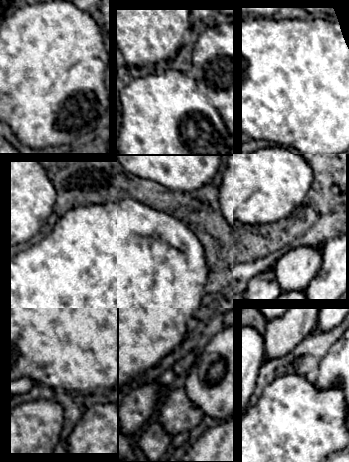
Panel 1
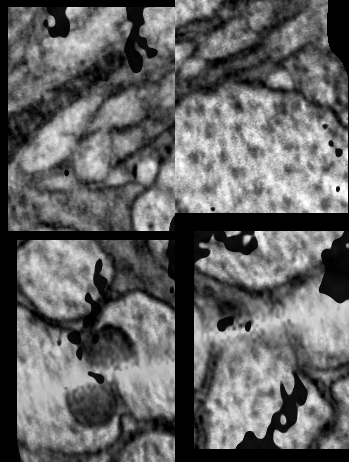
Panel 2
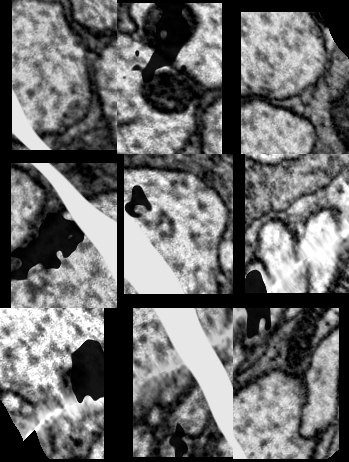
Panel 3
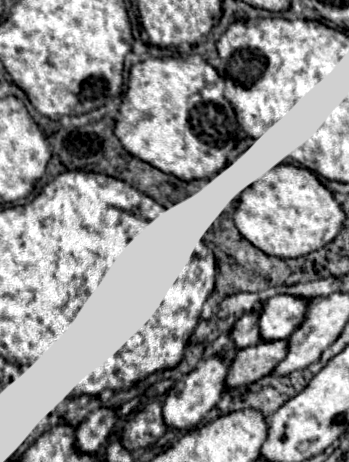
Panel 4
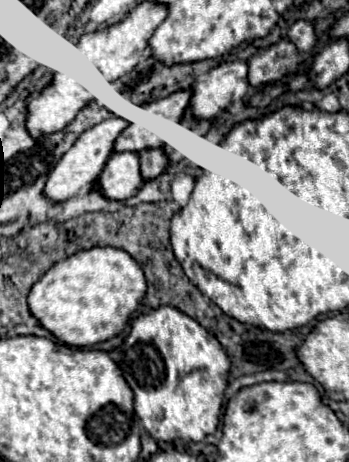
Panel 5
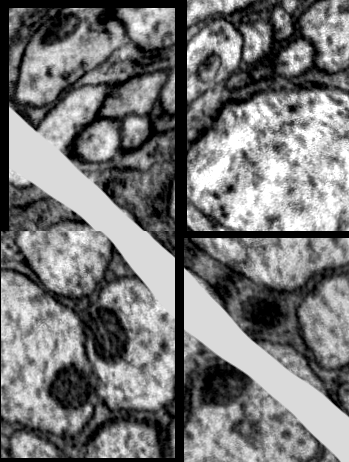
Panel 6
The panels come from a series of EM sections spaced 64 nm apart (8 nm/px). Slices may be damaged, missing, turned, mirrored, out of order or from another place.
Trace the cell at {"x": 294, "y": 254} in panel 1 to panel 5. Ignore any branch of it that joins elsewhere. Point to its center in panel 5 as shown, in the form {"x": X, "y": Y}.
{"x": 122, "y": 177}

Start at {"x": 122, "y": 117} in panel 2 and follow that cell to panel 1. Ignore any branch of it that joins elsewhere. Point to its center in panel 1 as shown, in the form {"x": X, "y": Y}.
{"x": 282, "y": 332}

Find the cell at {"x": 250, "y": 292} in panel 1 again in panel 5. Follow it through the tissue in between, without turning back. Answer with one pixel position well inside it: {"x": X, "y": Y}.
{"x": 153, "y": 163}

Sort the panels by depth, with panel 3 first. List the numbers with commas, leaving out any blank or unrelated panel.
3, 2, 5, 4, 6, 1

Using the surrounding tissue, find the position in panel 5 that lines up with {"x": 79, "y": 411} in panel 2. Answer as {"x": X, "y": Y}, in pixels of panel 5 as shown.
{"x": 96, "y": 437}

